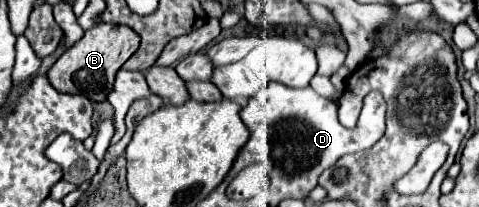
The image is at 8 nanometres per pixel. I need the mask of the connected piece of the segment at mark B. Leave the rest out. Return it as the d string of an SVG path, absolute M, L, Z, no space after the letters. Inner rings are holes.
M101 23L85 31L85 35L69 47L47 71L47 79L61 93L85 95L89 101L105 101L113 89L115 73L139 49L139 35L127 25Z

